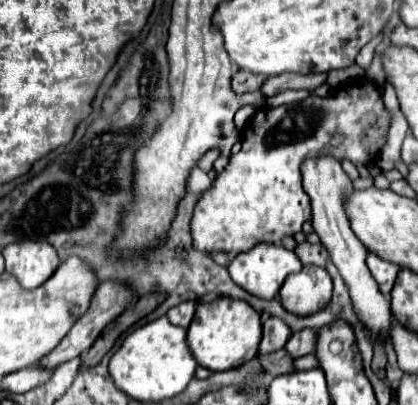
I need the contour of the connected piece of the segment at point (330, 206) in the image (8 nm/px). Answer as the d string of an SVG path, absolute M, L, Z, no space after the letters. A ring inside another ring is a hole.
M332 155L308 157L302 163L300 169L302 169L304 191L308 193L308 197L312 201L312 223L314 223L314 231L318 233L322 245L330 253L330 259L334 261L334 265L338 267L342 279L346 281L346 285L350 289L350 297L354 301L354 309L356 309L360 321L374 335L384 333L388 337L388 321L390 321L390 315L392 315L390 313L390 303L380 293L378 283L374 281L374 277L370 275L370 271L366 267L366 253L368 253L368 249L364 247L364 243L350 229L350 221L348 221L348 217L344 213L344 205L342 205L344 193L352 191L352 183L350 183L348 175L344 173L340 161L336 157L332 157Z

